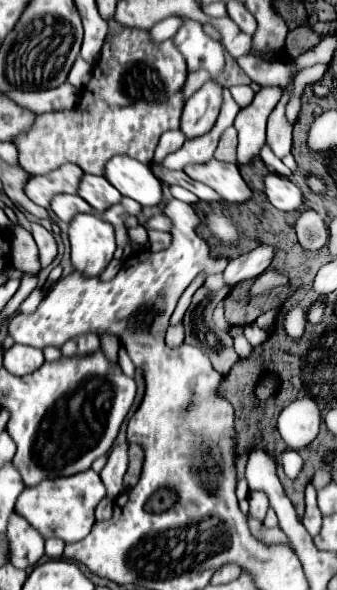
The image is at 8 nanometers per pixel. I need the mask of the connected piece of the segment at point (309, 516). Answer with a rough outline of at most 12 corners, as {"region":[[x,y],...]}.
{"region":[[311,483],[305,489],[303,525],[311,537],[321,531],[315,489]]}

